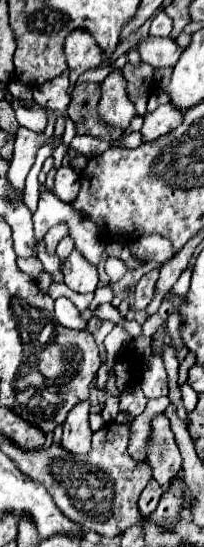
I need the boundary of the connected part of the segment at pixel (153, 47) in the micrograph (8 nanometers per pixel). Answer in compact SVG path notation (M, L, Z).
M142 37L136 51L140 53L142 61L152 67L172 67L182 53L182 47L174 43L170 37Z

